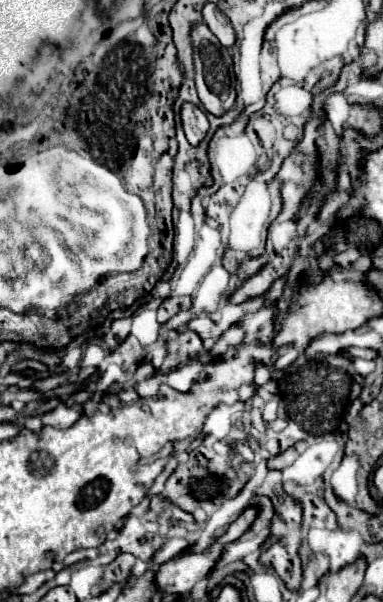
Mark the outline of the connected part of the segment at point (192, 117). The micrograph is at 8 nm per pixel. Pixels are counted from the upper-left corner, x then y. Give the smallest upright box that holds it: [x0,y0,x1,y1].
[181,103,209,147]

